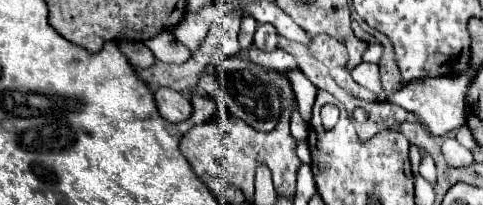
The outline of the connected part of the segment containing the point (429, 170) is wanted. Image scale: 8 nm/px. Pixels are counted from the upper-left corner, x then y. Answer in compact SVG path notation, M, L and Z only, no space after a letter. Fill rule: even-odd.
M424 154L424 156L422 156L422 162L420 162L420 174L422 174L430 184L434 184L434 180L437 179L434 160L432 160L428 154Z

